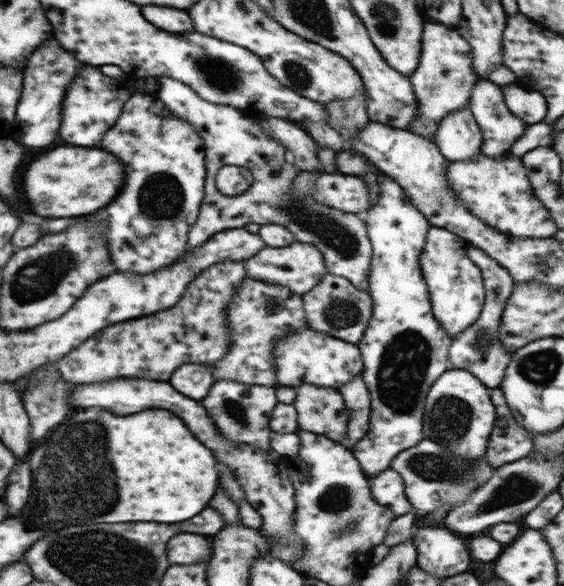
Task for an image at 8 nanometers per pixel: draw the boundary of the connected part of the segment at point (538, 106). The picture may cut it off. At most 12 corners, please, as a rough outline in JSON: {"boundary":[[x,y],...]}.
{"boundary":[[519,84],[501,89],[505,105],[525,123],[547,116],[547,99]]}

